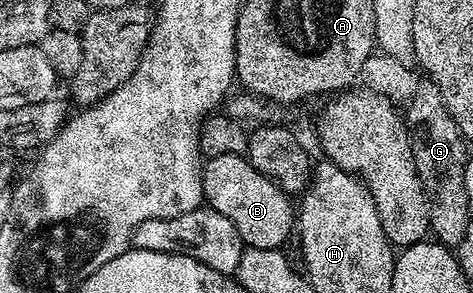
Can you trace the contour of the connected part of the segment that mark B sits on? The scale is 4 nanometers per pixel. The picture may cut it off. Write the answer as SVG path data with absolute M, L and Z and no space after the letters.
M227 155L226 157L214 157L203 164L204 172L204 197L207 206L212 207L222 217L228 218L234 229L242 237L245 247L254 249L280 249L289 242L294 231L294 203L290 196L283 191L270 177L258 173L254 165L249 163L244 155Z

